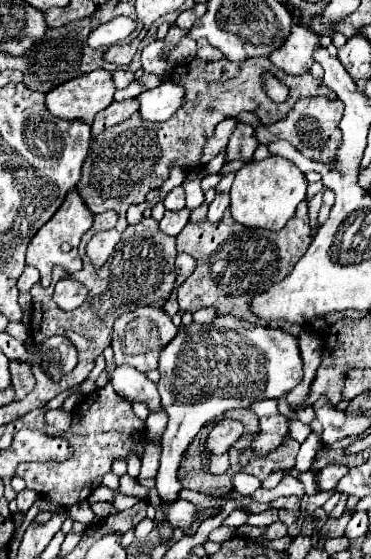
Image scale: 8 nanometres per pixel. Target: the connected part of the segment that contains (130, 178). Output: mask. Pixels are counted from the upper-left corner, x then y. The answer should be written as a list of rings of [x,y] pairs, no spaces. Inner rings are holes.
[[[268,57],[249,58],[245,62],[229,62],[225,58],[219,62],[205,62],[195,58],[189,64],[177,66],[169,78],[187,90],[187,102],[177,110],[173,118],[167,122],[145,122],[139,114],[135,114],[91,140],[77,192],[93,214],[115,210],[119,216],[119,222],[113,230],[95,234],[87,246],[87,254],[95,266],[103,266],[119,242],[123,230],[127,228],[125,210],[131,204],[141,204],[149,190],[159,188],[167,180],[169,168],[173,164],[179,164],[187,172],[191,168],[191,162],[197,162],[201,158],[201,148],[219,122],[225,118],[235,118],[241,112],[253,112],[261,124],[273,124],[293,108],[297,98],[337,98],[337,94],[333,94],[333,90],[329,90],[321,78],[313,78],[309,72],[301,76],[289,76],[273,66]],[[265,72],[271,72],[275,78],[279,78],[279,82],[287,84],[289,98],[283,104],[277,104],[267,96],[263,84]]]

